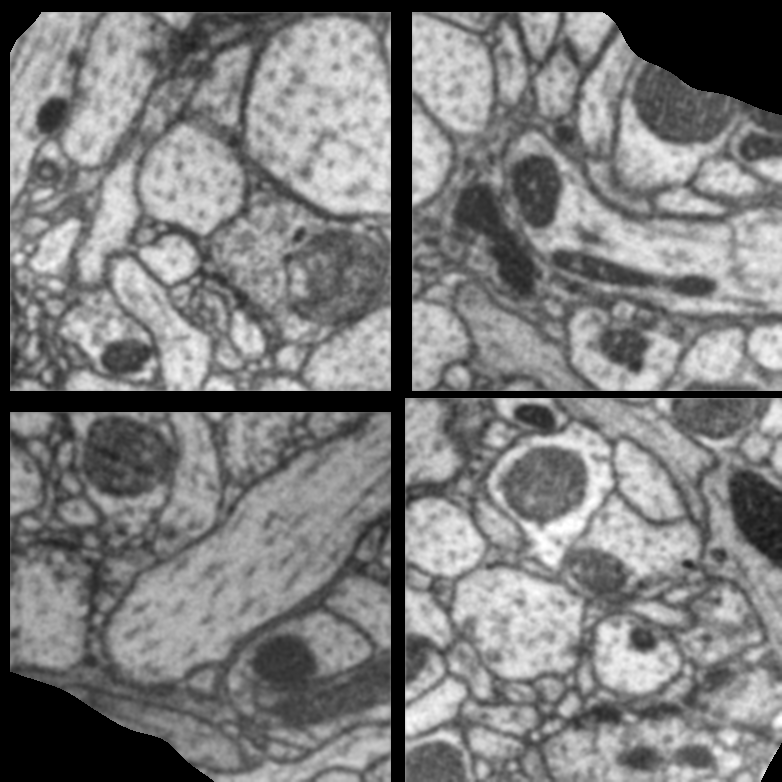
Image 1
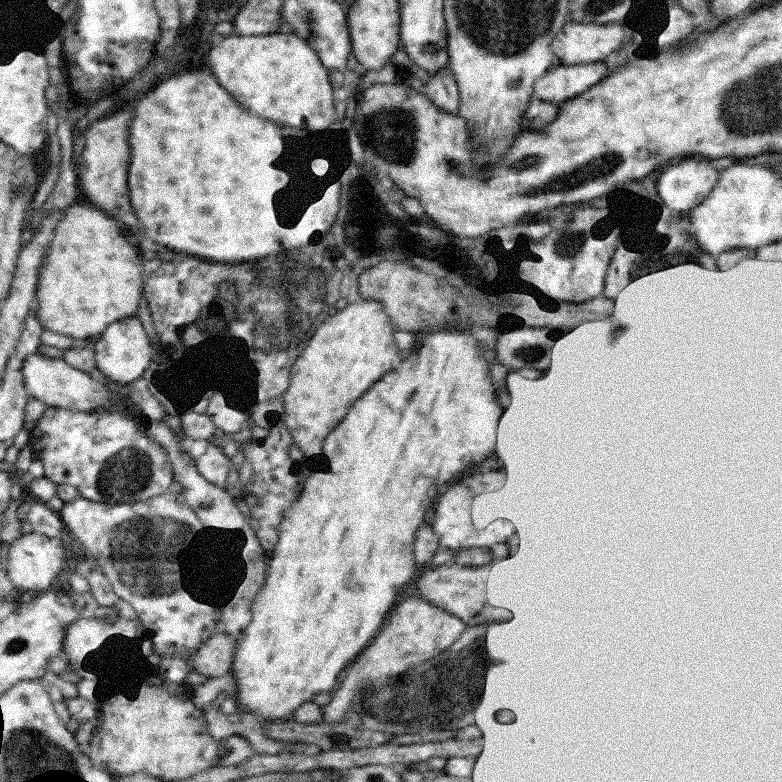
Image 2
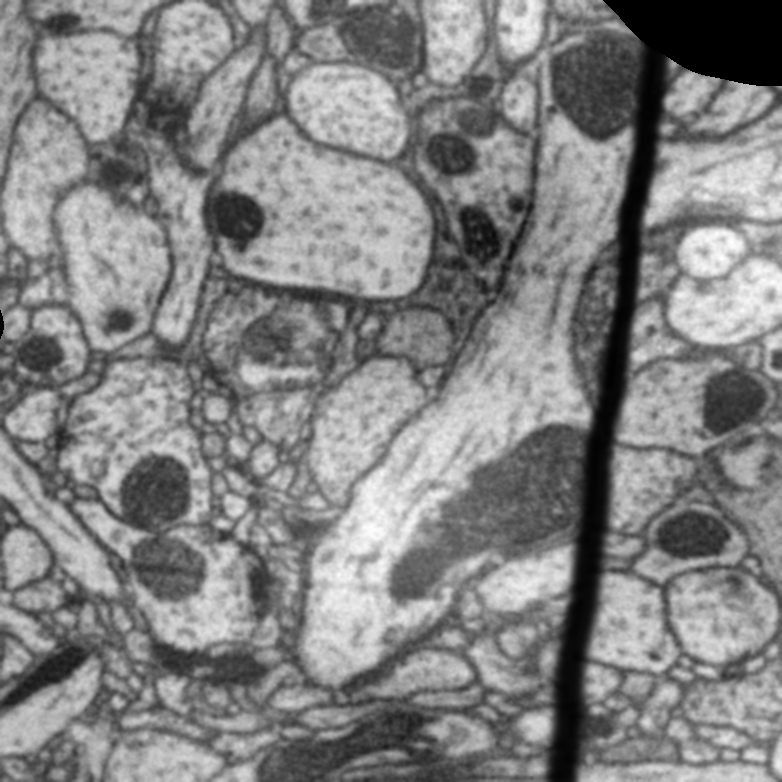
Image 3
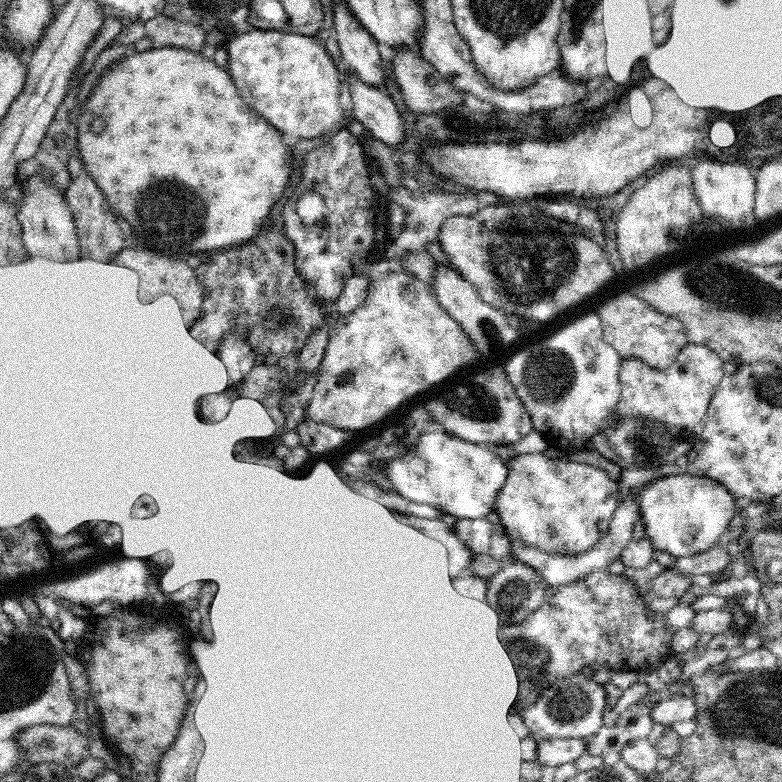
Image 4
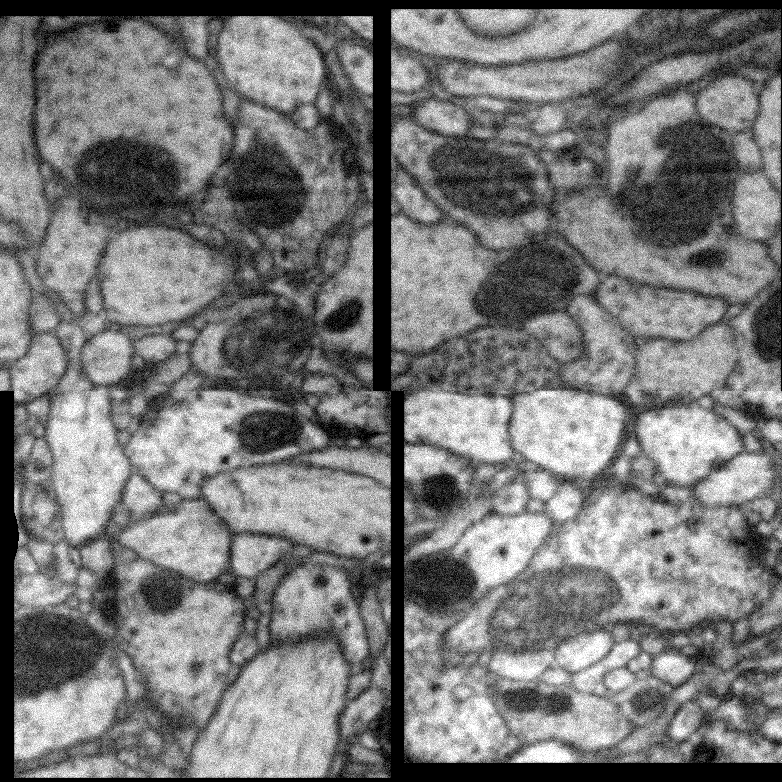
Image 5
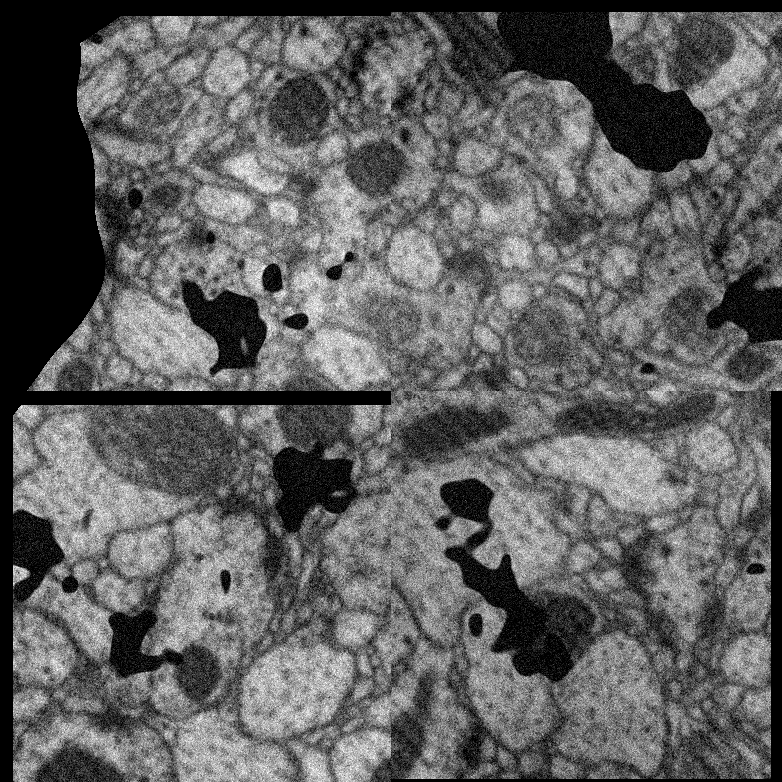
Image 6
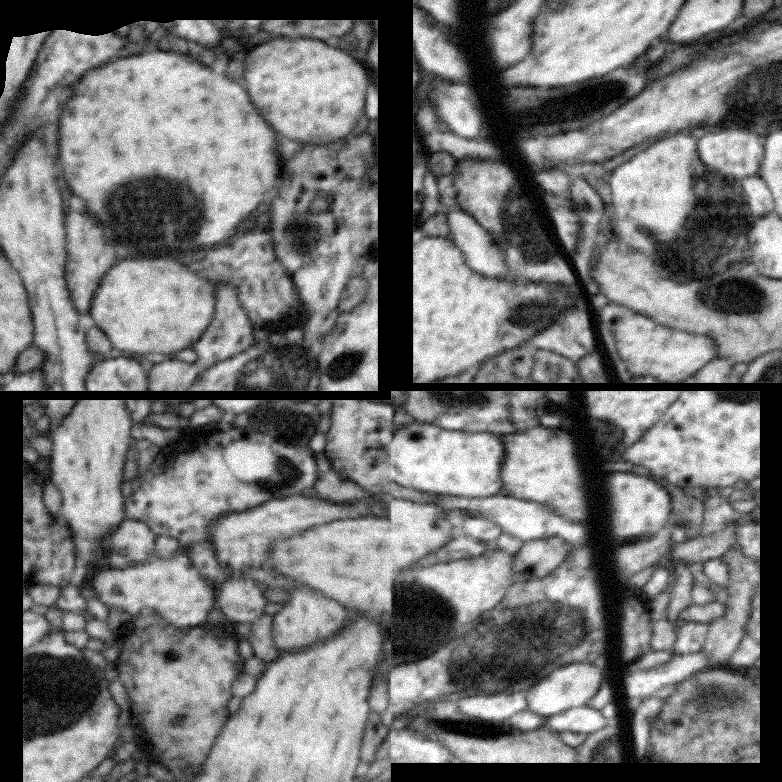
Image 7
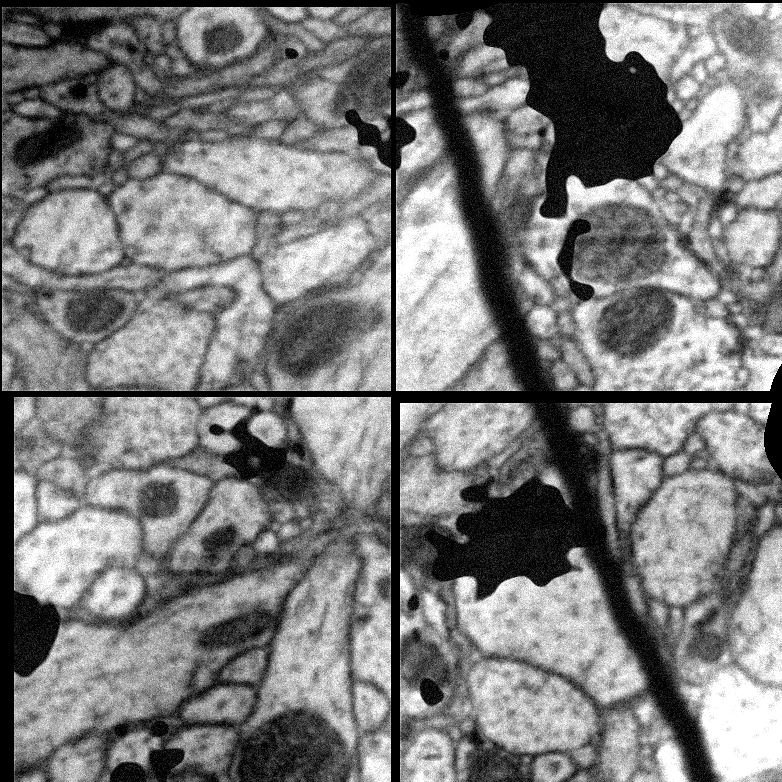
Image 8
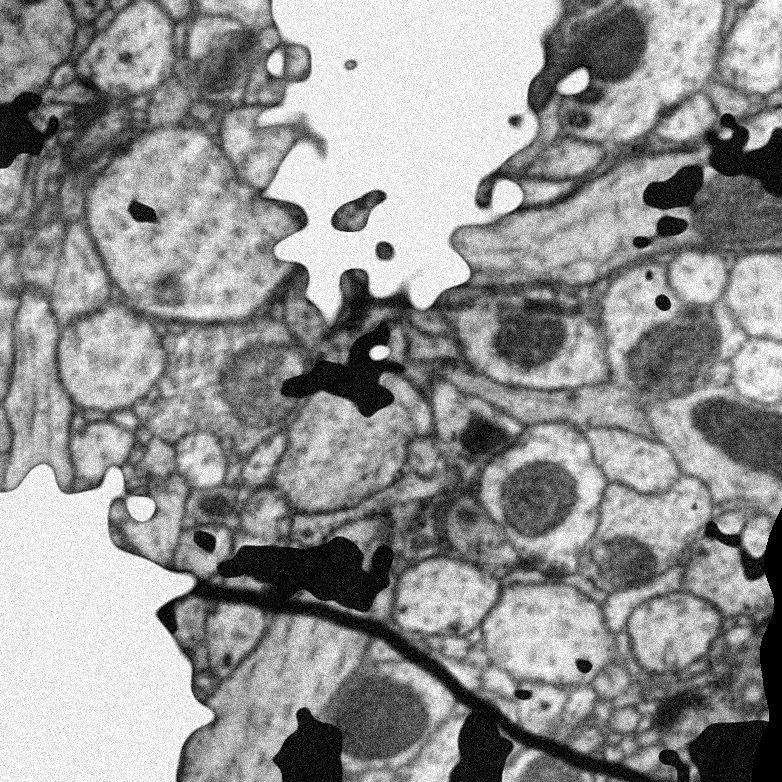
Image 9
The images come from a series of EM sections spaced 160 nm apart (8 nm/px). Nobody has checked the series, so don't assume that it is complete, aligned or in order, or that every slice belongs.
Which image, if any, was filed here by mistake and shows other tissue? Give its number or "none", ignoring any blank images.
6

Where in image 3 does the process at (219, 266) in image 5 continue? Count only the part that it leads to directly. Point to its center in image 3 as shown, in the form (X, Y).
(117, 261)

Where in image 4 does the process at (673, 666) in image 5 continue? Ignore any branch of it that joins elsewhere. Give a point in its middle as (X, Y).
(641, 755)

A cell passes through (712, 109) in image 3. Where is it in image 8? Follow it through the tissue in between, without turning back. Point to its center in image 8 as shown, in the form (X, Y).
(70, 769)

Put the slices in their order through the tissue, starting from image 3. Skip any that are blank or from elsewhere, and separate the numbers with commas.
3, 8, 2, 1, 9, 4, 7, 5

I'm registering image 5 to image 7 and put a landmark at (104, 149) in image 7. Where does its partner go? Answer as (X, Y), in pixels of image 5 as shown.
(87, 122)

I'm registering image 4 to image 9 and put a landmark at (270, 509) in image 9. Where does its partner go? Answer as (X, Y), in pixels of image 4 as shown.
(302, 447)

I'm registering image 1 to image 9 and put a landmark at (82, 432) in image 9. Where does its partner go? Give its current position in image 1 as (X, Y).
(158, 240)

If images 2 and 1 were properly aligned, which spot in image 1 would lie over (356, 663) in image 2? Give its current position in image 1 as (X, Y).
(251, 642)

